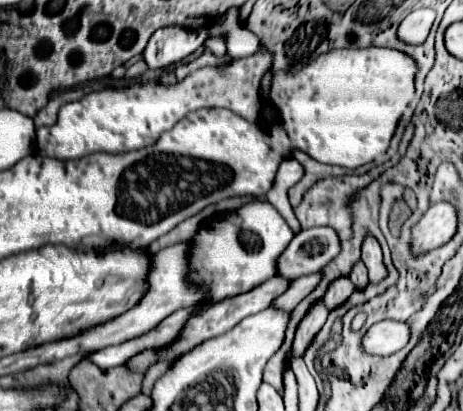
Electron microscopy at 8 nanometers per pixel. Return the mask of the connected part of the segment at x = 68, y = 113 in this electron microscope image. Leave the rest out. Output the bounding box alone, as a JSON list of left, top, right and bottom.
[35,45,273,159]

